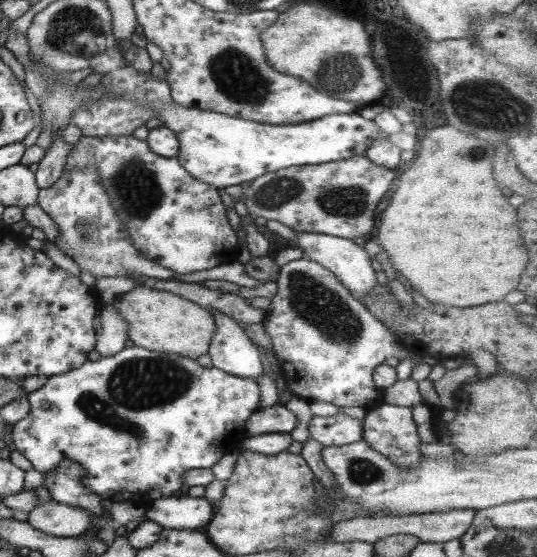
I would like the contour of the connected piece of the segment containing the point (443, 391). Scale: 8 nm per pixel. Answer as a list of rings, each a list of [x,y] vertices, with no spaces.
[[[462,363],[461,366],[446,370],[445,374],[436,381],[431,381],[433,390],[439,397],[439,405],[445,409],[454,409],[454,393],[464,385],[468,377],[476,375],[475,365]]]

